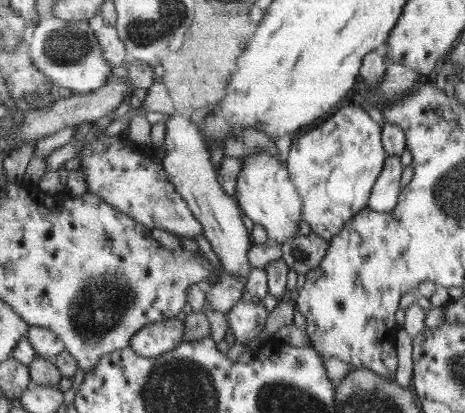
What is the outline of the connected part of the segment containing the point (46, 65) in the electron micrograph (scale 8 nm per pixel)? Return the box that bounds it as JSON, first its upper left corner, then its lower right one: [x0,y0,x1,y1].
[29,17,113,95]

